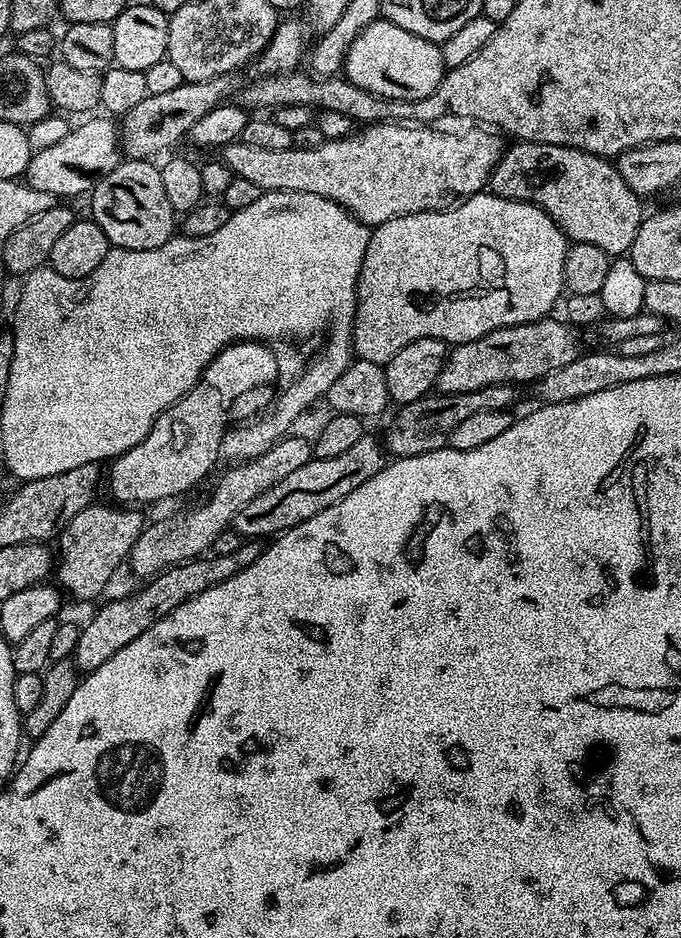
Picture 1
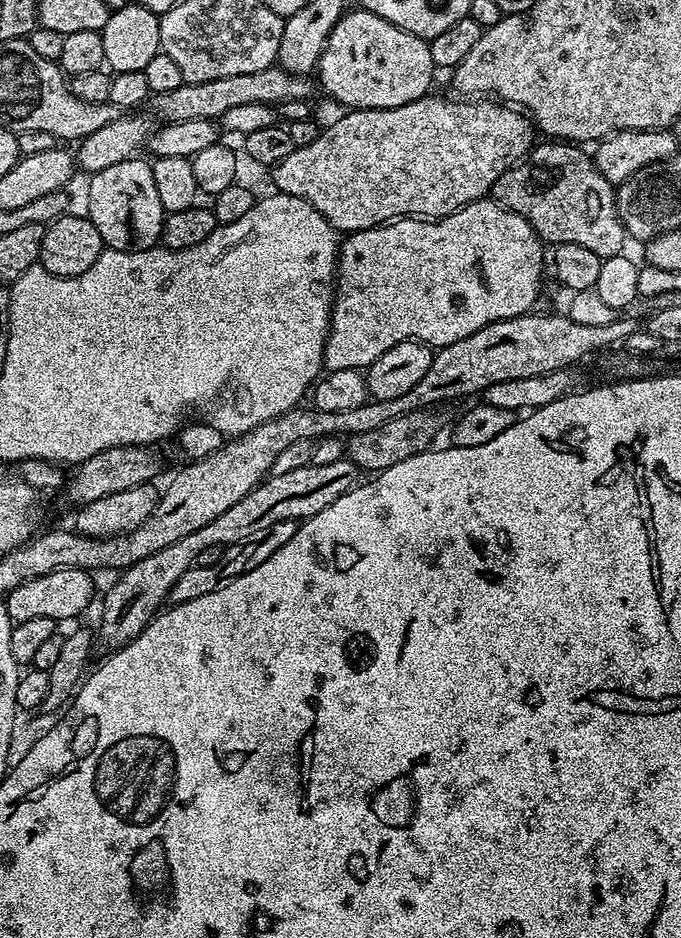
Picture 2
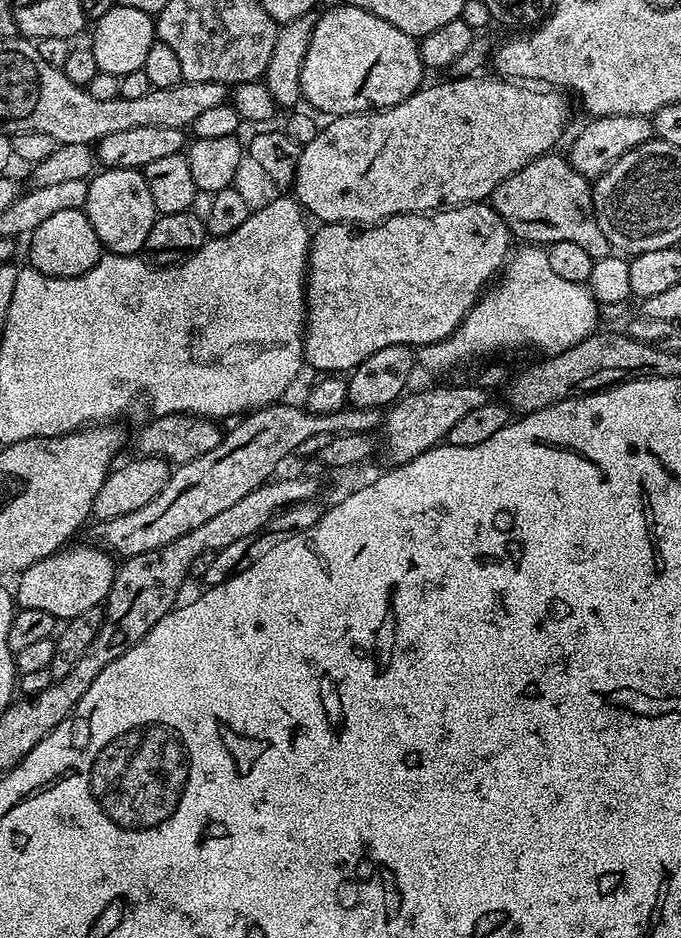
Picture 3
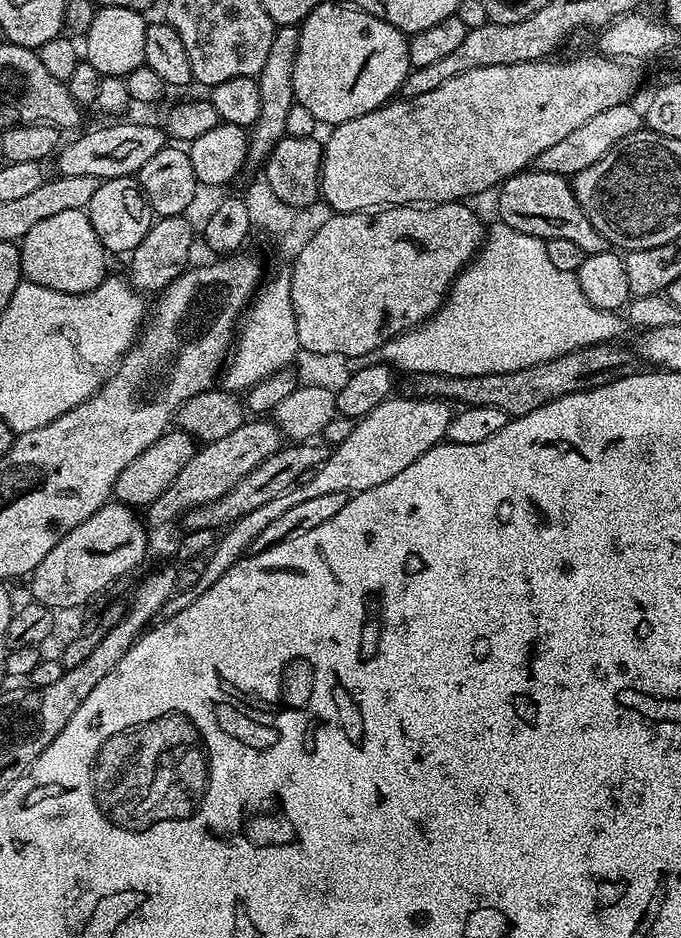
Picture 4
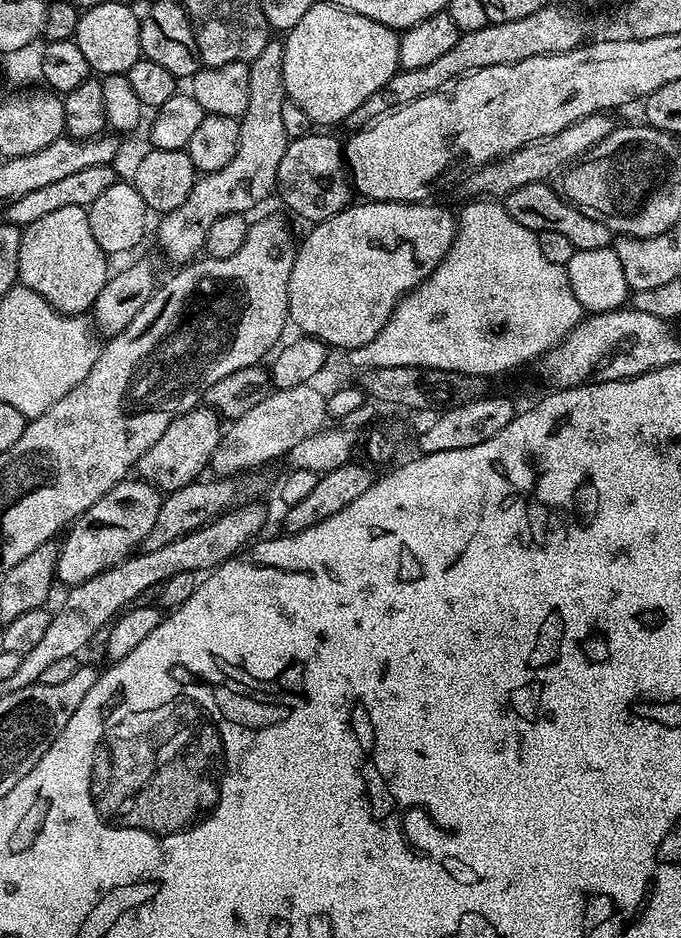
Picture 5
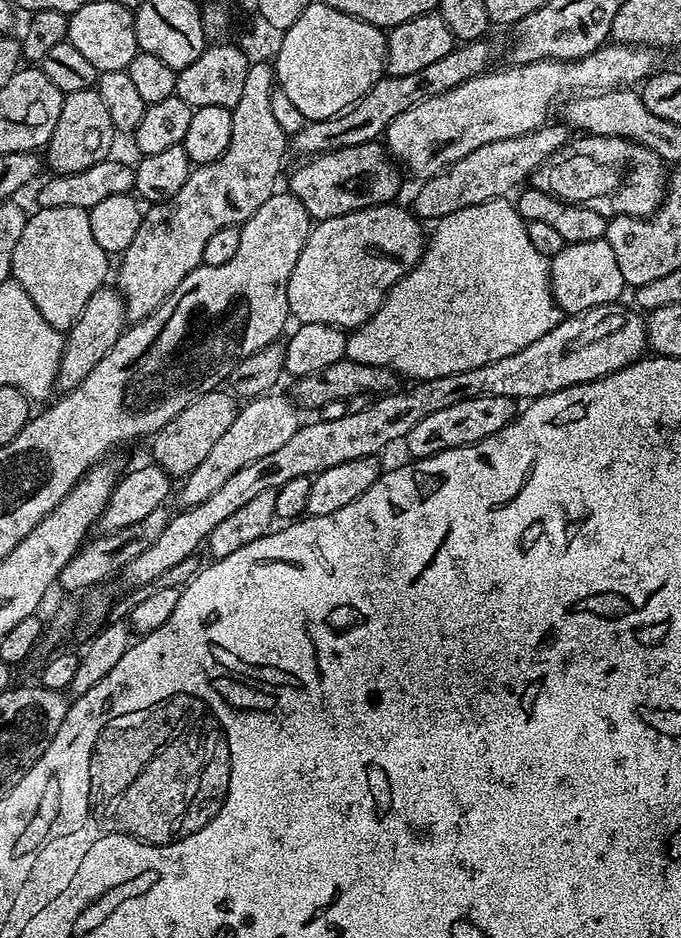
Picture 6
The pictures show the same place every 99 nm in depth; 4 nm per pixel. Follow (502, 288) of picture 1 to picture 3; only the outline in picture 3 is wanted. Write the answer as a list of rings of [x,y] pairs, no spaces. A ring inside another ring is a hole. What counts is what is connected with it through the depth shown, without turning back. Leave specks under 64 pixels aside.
[[[477,202],[474,204],[462,204],[454,208],[437,210],[431,214],[401,214],[390,216],[379,224],[364,226],[357,230],[347,222],[338,224],[321,223],[320,229],[313,231],[310,236],[308,250],[308,270],[306,273],[306,331],[304,334],[304,362],[313,368],[317,374],[348,374],[358,367],[370,354],[378,354],[378,350],[386,350],[386,346],[423,346],[425,344],[437,344],[439,340],[445,340],[470,314],[470,310],[476,305],[482,293],[493,283],[494,278],[499,277],[504,265],[510,259],[510,253],[514,248],[512,231],[506,226],[506,222],[492,208],[491,203]]]

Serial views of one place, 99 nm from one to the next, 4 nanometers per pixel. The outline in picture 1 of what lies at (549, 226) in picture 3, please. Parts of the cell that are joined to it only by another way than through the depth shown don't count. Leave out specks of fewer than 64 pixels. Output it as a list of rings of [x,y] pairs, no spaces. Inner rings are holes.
[[[516,142],[513,145],[513,148],[503,149],[492,171],[490,190],[495,196],[530,202],[544,208],[569,241],[598,246],[598,250],[608,253],[609,257],[623,257],[631,249],[634,234],[638,234],[640,229],[642,200],[634,190],[630,190],[630,186],[626,186],[626,182],[622,182],[622,174],[611,159],[553,144]]]

